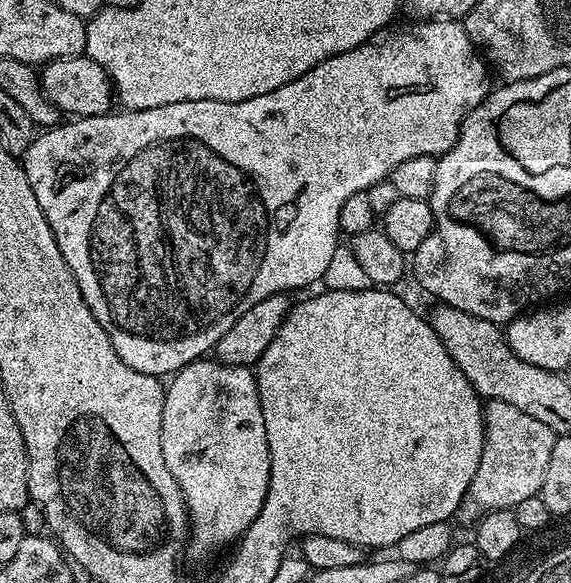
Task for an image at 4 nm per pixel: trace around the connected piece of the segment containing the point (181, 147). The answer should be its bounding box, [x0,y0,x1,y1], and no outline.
[21,16,489,376]

